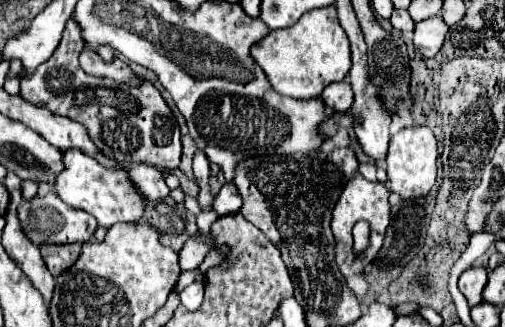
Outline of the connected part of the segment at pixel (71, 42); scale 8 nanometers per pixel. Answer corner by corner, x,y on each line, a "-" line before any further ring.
70,19
54,55
42,63
30,79
20,81
20,95
32,105
46,107
56,115
82,123
88,129
90,139
110,159
120,163
140,161
170,171
176,169
182,153
180,129
160,91
148,81
142,81
140,87
128,87
86,75
78,65
78,55
84,47
82,29
76,19

